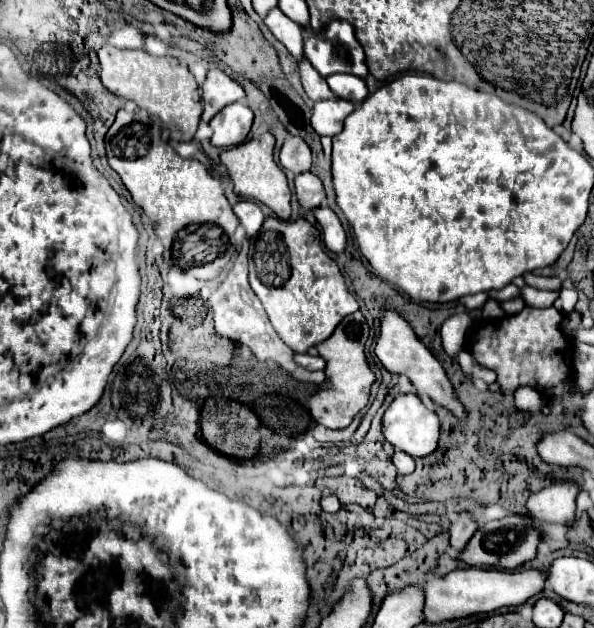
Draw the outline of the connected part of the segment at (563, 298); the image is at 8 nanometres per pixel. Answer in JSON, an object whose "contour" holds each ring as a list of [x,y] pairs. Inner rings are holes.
{"contour":[[[564,289],[559,292],[559,297],[554,302],[553,306],[560,312],[567,314],[575,309],[578,300],[578,293],[576,290]]]}

